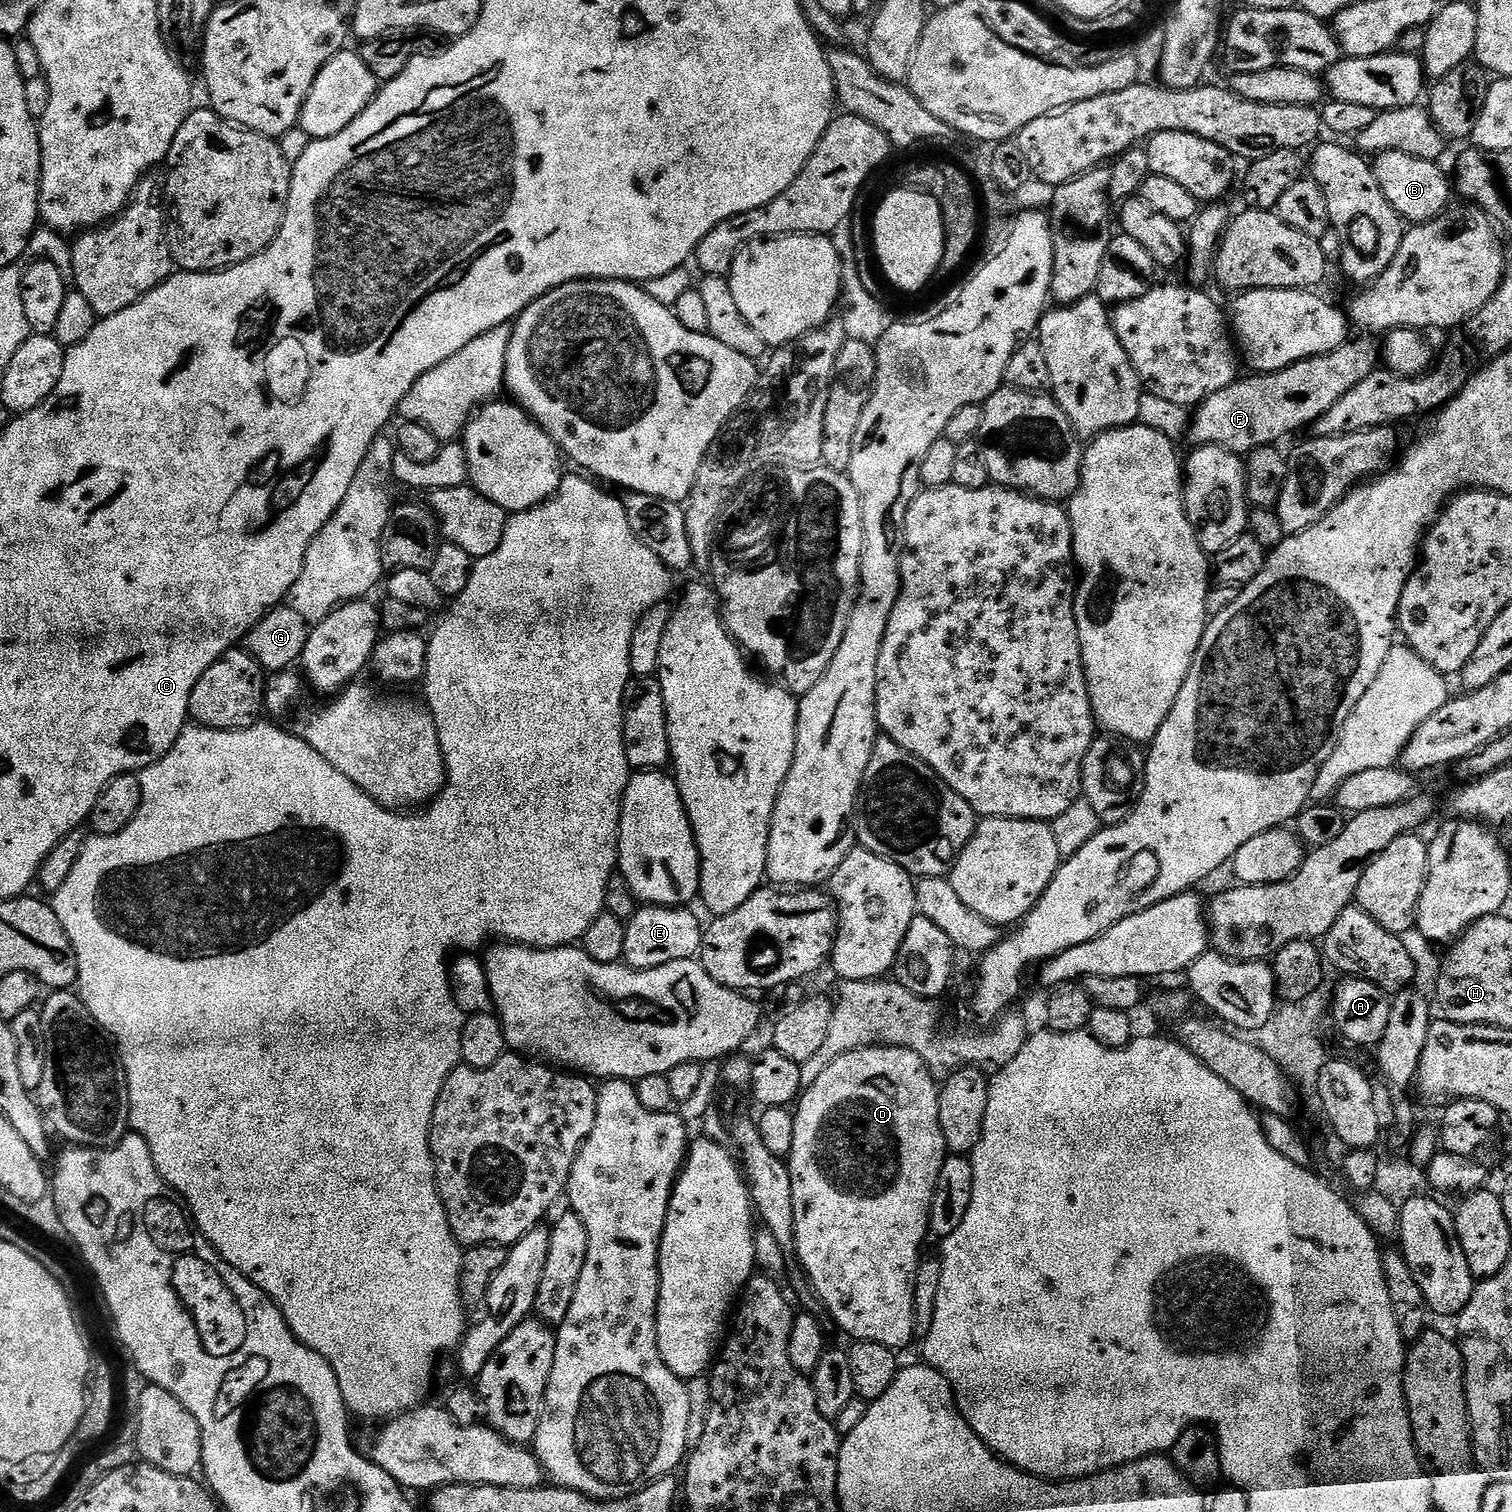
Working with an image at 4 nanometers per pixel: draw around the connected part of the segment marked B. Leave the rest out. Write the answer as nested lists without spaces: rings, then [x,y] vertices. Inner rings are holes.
[[[1381,152],[1372,164],[1372,173],[1378,178],[1378,186],[1382,186],[1382,194],[1386,194],[1386,202],[1394,206],[1394,210],[1405,221],[1412,224],[1424,224],[1437,216],[1445,215],[1448,199],[1454,196],[1454,188],[1444,177],[1439,163],[1422,158],[1414,158],[1410,154],[1397,152]]]

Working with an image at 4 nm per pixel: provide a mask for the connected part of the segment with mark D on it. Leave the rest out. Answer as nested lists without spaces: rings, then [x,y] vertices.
[[[875,1046],[855,1049],[834,1058],[834,1062],[815,1079],[814,1084],[803,1089],[794,1108],[794,1146],[786,1157],[786,1163],[792,1175],[794,1186],[794,1230],[796,1246],[794,1255],[800,1259],[808,1280],[814,1291],[820,1295],[826,1311],[832,1320],[853,1341],[878,1342],[893,1350],[901,1350],[917,1335],[916,1315],[914,1314],[914,1285],[916,1268],[922,1259],[925,1247],[924,1235],[929,1235],[928,1219],[930,1202],[934,1198],[934,1186],[938,1182],[938,1170],[949,1156],[946,1138],[940,1125],[940,1088],[931,1077],[927,1064],[914,1050],[901,1047]]]

